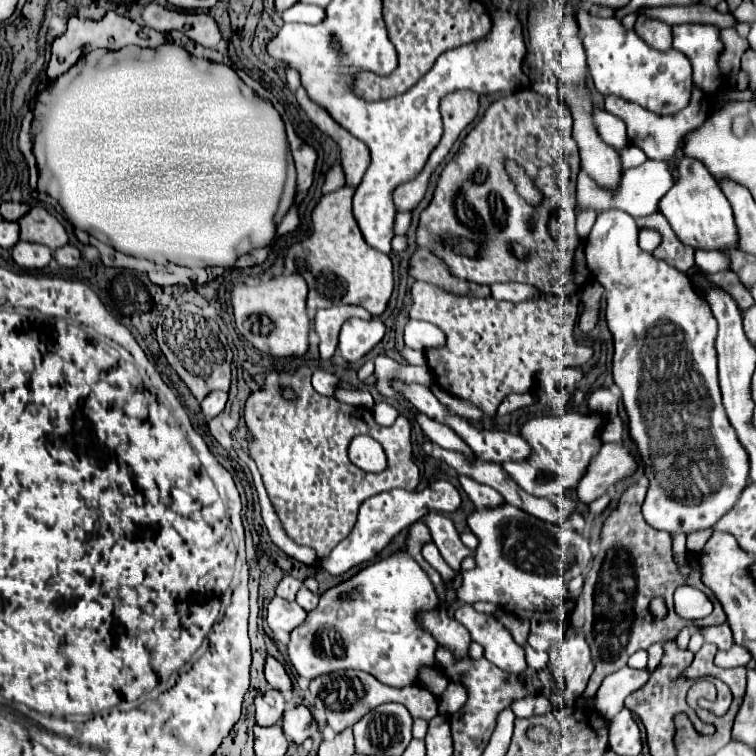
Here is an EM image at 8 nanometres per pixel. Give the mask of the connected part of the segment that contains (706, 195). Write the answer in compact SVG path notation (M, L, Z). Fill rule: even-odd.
M692 158L680 160L680 180L660 200L660 212L670 222L678 240L686 242L686 246L720 252L738 248L738 228L728 198L720 190L718 182L714 182L710 172L706 172L706 168Z

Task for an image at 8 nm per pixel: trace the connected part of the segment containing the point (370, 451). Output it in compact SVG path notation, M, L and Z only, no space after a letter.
M368 435L355 437L348 448L348 458L364 472L382 472L386 468L386 454L380 444Z

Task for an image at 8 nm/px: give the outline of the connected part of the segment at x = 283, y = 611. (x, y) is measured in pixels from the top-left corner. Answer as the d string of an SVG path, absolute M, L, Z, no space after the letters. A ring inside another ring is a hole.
M272 598L268 604L268 626L272 632L292 632L306 618L306 612L296 604L282 598Z

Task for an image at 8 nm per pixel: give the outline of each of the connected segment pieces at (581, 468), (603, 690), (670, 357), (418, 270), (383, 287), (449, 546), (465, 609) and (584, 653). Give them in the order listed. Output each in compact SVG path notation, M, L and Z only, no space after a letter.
M566 412L562 416L536 416L522 426L524 436L530 440L534 448L534 456L530 462L506 462L502 470L528 494L532 496L559 495L572 490L586 474L586 466L594 458L594 454L602 446L602 428L606 426L606 418L602 414L582 414L582 412Z
M628 666L610 674L606 680L603 680L600 690L596 692L596 710L604 718L612 720L624 708L626 696L642 688L646 680L648 680L646 670L634 670Z
M606 210L602 214L598 214L596 224L588 236L586 242L586 260L588 260L588 268L592 272L592 276L604 286L606 290L606 322L608 328L614 336L614 366L612 366L612 374L614 374L614 382L616 386L622 390L622 400L630 418L630 436L634 438L634 442L638 444L640 456L646 464L646 476L650 478L650 490L646 494L644 506L642 506L642 514L644 520L654 526L656 530L666 530L670 534L692 534L698 530L706 530L712 528L714 522L718 522L740 498L742 490L746 488L746 480L748 480L748 458L746 458L746 450L742 448L742 444L738 442L738 436L734 434L734 428L730 426L724 406L722 406L722 396L720 396L720 388L718 388L718 368L716 368L716 350L714 350L714 334L718 332L718 324L714 322L714 316L710 314L710 306L706 306L706 302L702 298L698 298L698 294L692 290L690 280L686 274L674 270L672 266L666 266L666 262L656 260L652 254L644 252L638 246L638 226L634 222L634 218L630 218L630 214L622 212L622 210Z
M418 248L410 260L410 276L422 282L430 282L436 284L440 288L444 288L446 292L452 294L470 294L470 296L490 296L490 288L488 286L478 286L460 278L454 278L454 274L450 274L450 270L446 270L446 264L432 254L426 248Z
M342 186L336 192L324 194L312 212L314 232L308 240L294 244L286 254L286 270L300 274L310 292L308 308L330 308L336 304L366 306L372 316L380 316L394 290L394 274L390 256L366 244L354 214L352 214L352 186Z
M430 512L426 518L426 524L432 532L432 538L436 540L436 546L442 554L442 558L454 568L458 570L460 568L460 562L472 554L470 548L466 548L460 540L460 534L454 526L454 522L444 516L444 514L436 514L436 512Z
M464 604L456 610L454 618L470 632L472 640L484 648L486 660L490 660L504 672L526 672L528 664L524 658L524 648L514 642L512 634L494 616L476 612L470 604Z
M582 636L564 640L558 648L558 658L552 662L552 670L558 678L566 680L566 690L550 698L556 706L572 706L586 690L588 678L594 672L590 648Z

